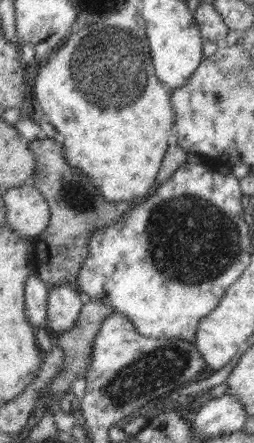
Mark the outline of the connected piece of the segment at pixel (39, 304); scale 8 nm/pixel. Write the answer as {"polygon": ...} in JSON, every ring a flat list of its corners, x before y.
{"polygon":[[36,273,28,276,26,291,24,292,25,312,27,320,35,328,48,329,47,325,47,299,49,287]]}

